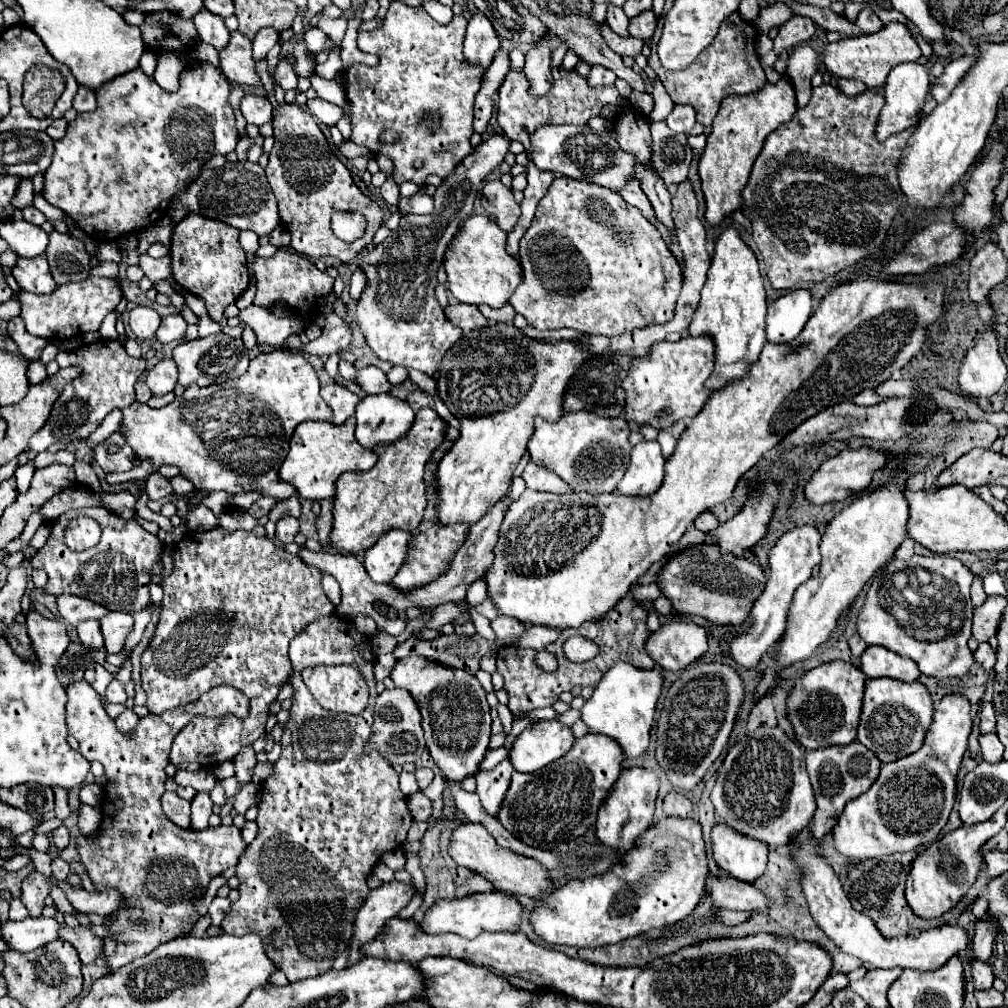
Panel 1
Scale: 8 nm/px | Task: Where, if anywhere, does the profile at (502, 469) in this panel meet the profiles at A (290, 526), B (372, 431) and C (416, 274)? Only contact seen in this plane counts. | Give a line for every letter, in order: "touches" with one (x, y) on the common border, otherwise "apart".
A: apart
B: apart
C: touches (445, 354)

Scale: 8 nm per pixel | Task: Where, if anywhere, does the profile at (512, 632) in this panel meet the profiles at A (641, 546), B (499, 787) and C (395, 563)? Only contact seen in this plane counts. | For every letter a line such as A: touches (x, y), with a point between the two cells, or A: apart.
A: touches (514, 618)
B: apart
C: apart

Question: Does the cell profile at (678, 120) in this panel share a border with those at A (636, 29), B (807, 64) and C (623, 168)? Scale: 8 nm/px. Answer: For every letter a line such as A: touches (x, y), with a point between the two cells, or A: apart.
A: apart
B: apart
C: apart

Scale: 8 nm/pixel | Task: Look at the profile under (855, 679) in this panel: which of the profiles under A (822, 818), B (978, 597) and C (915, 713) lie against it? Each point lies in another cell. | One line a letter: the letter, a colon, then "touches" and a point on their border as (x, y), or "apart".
A: touches (831, 745)
B: apart
C: touches (861, 709)

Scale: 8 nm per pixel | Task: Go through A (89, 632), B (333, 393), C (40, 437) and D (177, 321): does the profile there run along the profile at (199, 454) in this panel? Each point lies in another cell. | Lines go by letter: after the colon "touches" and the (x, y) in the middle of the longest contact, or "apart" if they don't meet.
A: apart
B: touches (326, 404)
C: touches (129, 404)
D: apart

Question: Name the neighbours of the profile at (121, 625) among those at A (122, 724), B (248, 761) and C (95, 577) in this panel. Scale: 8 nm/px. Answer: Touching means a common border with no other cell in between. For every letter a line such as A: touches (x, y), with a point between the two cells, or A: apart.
A: apart
B: apart
C: touches (121, 611)

